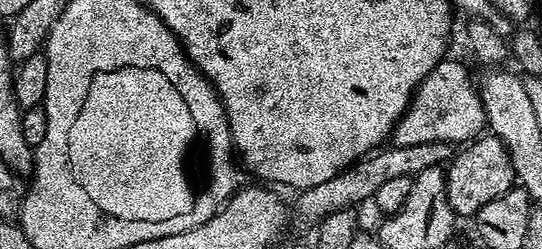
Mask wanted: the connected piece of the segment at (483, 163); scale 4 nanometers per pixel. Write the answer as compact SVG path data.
M491 134L481 135L465 143L453 155L446 168L446 194L450 198L450 206L460 218L475 217L476 212L486 206L486 202L498 198L498 194L506 194L506 190L510 190L516 183L514 166L510 162L506 146Z

